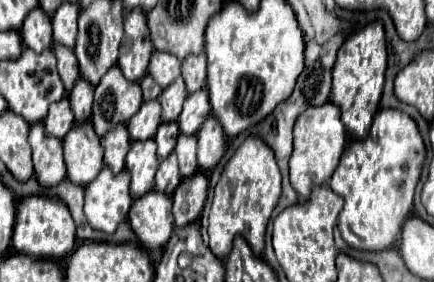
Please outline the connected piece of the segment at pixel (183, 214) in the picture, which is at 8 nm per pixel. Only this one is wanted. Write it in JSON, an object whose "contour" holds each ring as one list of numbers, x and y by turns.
{"contour":[[196,174,192,178,184,178,180,182,180,188,176,188,172,200,174,200,174,220,176,226,186,226,192,224,200,218,204,202,206,202,206,190,208,190,208,180,204,174]]}

